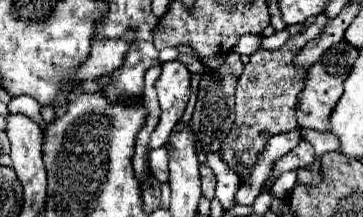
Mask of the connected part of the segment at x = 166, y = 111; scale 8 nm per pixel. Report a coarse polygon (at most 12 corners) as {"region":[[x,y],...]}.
{"region":[[179,61],[161,65],[155,83],[163,113],[149,151],[164,146],[191,95]]}

